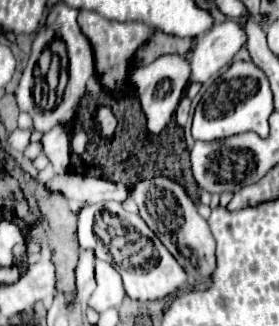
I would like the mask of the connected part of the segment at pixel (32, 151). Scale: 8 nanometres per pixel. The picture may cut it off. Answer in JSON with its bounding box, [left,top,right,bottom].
[24,133,40,159]

